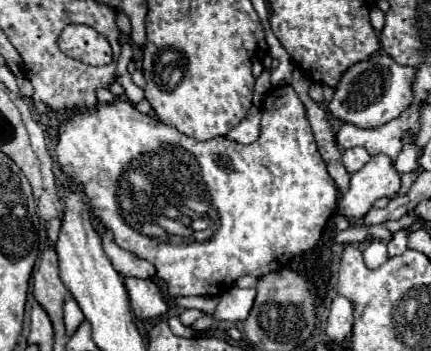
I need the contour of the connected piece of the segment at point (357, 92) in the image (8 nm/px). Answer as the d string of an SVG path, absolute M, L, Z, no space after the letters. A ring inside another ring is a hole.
M373 54L371 58L357 62L341 74L339 84L335 86L333 100L327 104L327 110L333 118L341 122L351 122L359 128L379 128L385 122L397 118L413 100L413 66L399 66L387 54Z

